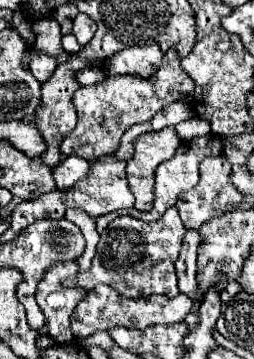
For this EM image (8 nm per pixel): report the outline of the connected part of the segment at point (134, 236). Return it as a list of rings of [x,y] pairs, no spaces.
[[[170,207],[158,221],[152,221],[152,223],[144,223],[134,217],[118,217],[100,235],[100,243],[98,243],[96,257],[92,259],[92,267],[76,275],[70,283],[66,279],[64,285],[82,287],[90,291],[96,285],[104,283],[126,297],[144,297],[154,293],[176,297],[178,285],[176,285],[174,263],[178,259],[184,233],[186,229],[178,217],[176,207]]]

